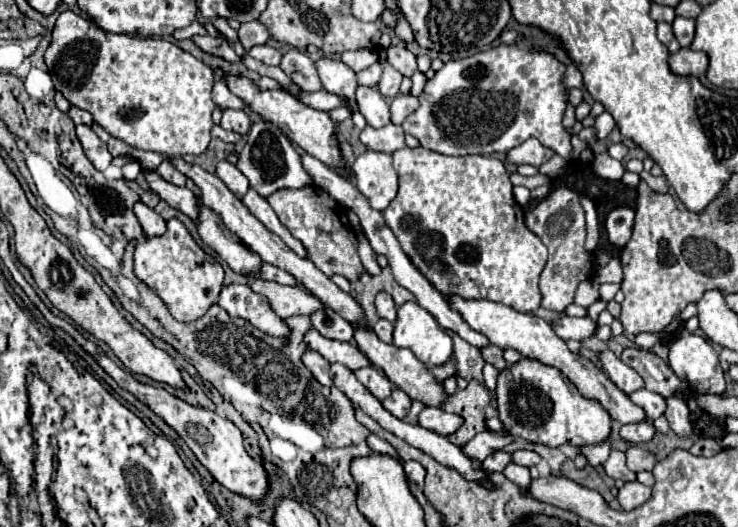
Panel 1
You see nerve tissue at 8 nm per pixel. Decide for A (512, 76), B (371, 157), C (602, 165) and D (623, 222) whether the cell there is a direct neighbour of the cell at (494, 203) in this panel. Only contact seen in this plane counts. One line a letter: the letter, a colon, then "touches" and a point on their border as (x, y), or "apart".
A: touches (454, 155)
B: touches (397, 182)
C: apart
D: apart

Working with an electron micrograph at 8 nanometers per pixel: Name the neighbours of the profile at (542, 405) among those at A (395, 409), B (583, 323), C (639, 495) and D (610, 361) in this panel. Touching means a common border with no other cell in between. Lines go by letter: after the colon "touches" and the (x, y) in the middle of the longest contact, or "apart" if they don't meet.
A: apart
B: apart
C: apart
D: apart

